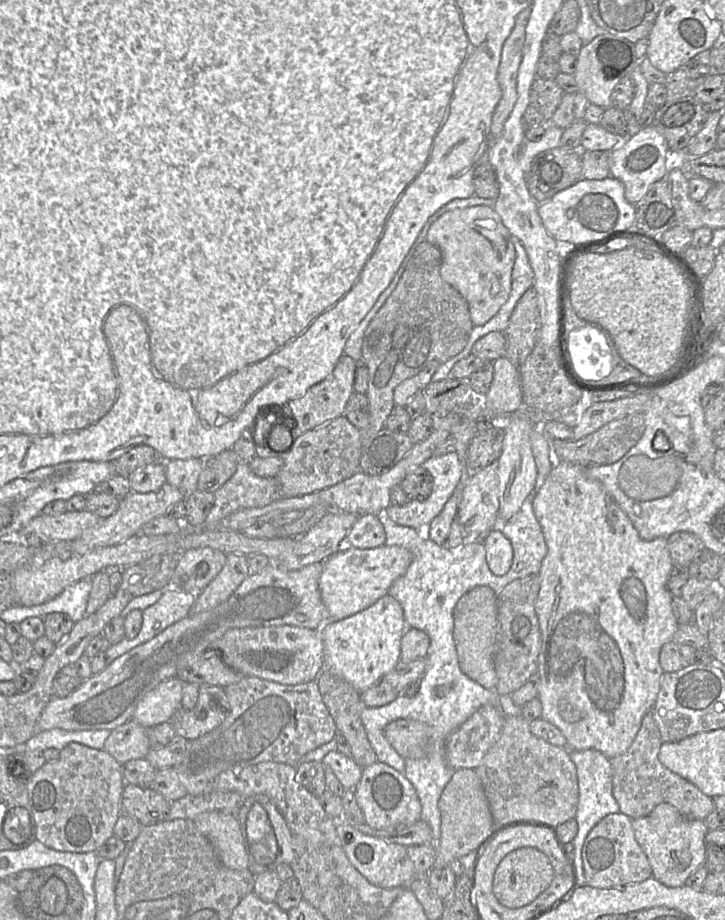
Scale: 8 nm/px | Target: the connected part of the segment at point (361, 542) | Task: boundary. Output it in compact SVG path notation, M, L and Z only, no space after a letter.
M371 513L359 515L347 534L345 545L358 549L383 546L386 539L383 518L383 515Z

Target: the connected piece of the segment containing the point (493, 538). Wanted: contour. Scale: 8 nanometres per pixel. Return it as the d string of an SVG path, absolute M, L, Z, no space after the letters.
M499 525L484 536L486 560L495 575L507 573L513 559L513 547L509 538L501 531Z

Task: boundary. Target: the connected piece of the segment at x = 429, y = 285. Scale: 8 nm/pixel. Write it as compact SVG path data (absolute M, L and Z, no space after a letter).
M423 241L414 250L406 268L391 295L367 326L361 361L368 368L370 422L363 430L364 436L373 436L385 427L394 404L394 390L404 380L415 377L431 364L442 364L459 354L466 346L473 329L470 310L464 297L440 275L441 252L433 244Z

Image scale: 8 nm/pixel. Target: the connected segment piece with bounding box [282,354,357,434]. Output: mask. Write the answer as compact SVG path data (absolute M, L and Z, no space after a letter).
M343 354L327 378L311 386L301 398L289 401L287 408L282 408L295 424L297 434L303 434L344 414L346 405L354 392L356 367L357 362Z

